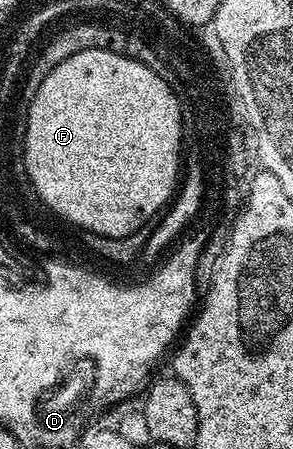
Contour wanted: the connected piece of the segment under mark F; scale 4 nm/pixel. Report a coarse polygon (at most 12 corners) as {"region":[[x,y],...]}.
{"region":[[105,49],[29,110],[27,168],[87,228],[171,189],[180,97]]}

